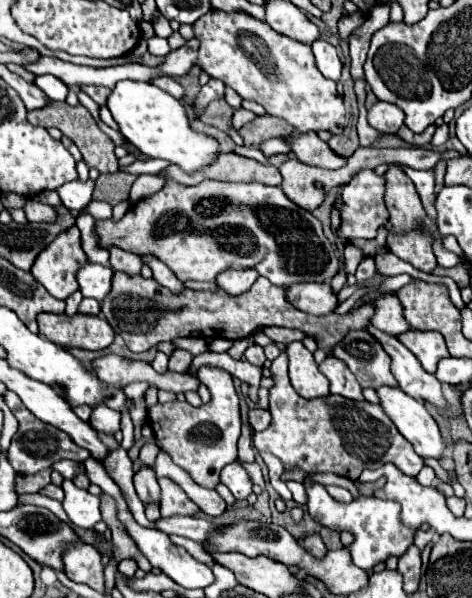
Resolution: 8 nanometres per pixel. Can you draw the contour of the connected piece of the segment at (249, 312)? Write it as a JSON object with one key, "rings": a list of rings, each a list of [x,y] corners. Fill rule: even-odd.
{"rings":[[[116,272],[112,280],[112,290],[102,302],[102,314],[108,324],[120,334],[126,346],[132,352],[146,352],[158,342],[170,342],[178,336],[196,336],[196,338],[228,338],[238,340],[254,334],[258,326],[284,326],[298,328],[304,334],[316,338],[318,348],[332,356],[332,346],[348,334],[348,330],[366,328],[372,320],[374,306],[362,302],[362,306],[350,310],[348,314],[330,314],[330,316],[312,316],[296,310],[288,298],[286,288],[278,288],[266,278],[258,278],[248,292],[242,296],[228,296],[224,290],[218,292],[196,292],[184,290],[182,294],[172,294],[168,288],[160,286],[154,278],[144,280],[142,276],[128,276]]]}

